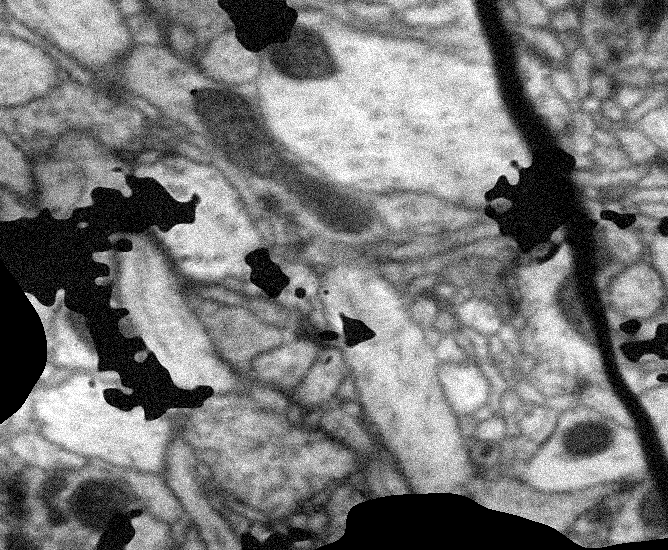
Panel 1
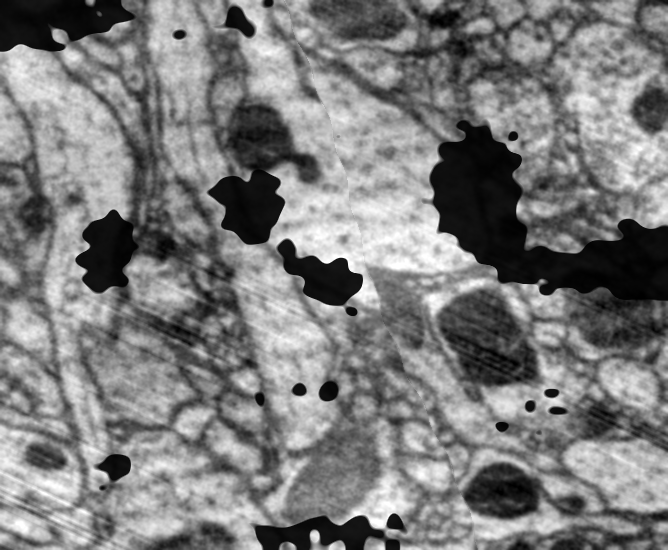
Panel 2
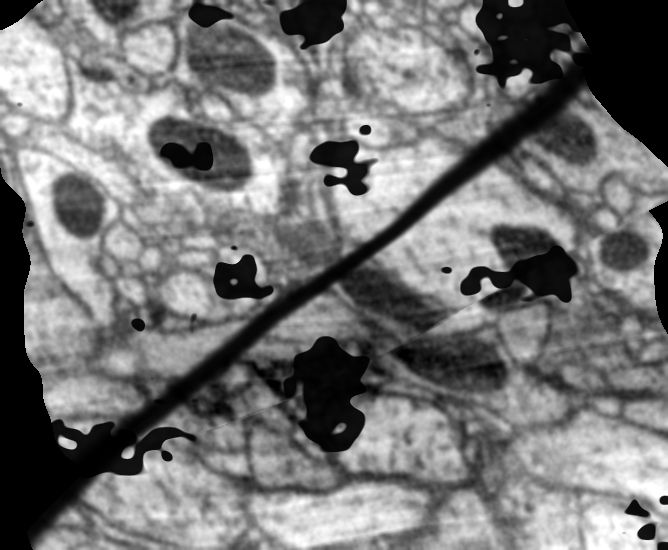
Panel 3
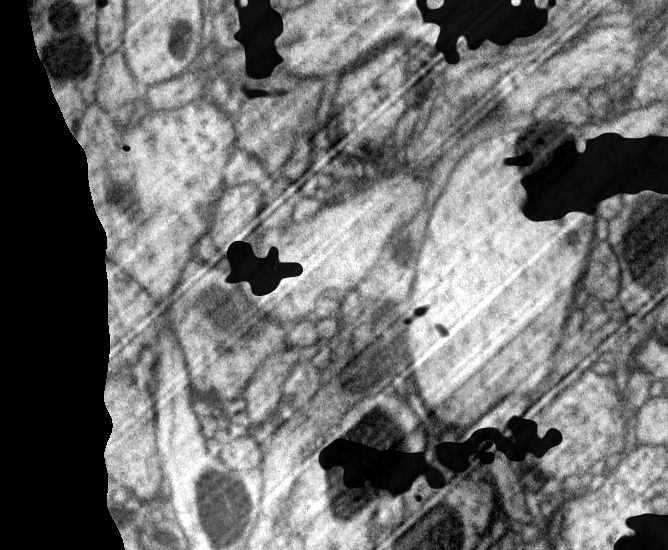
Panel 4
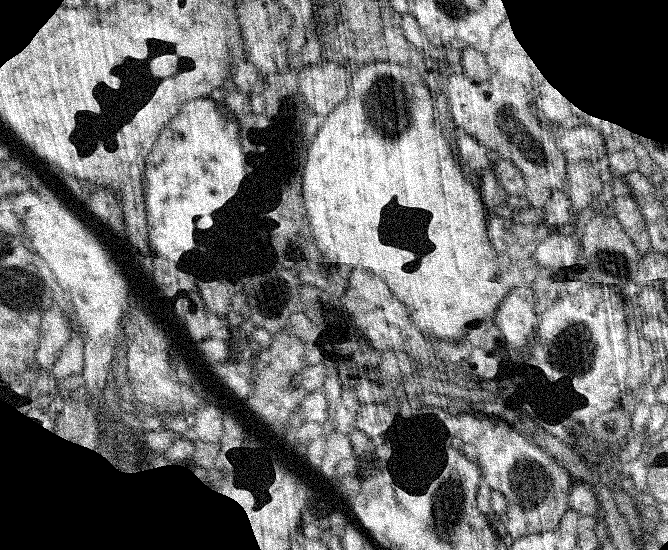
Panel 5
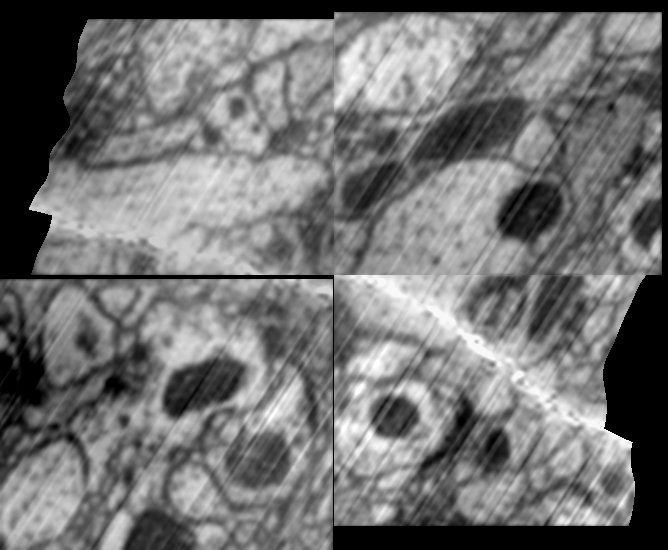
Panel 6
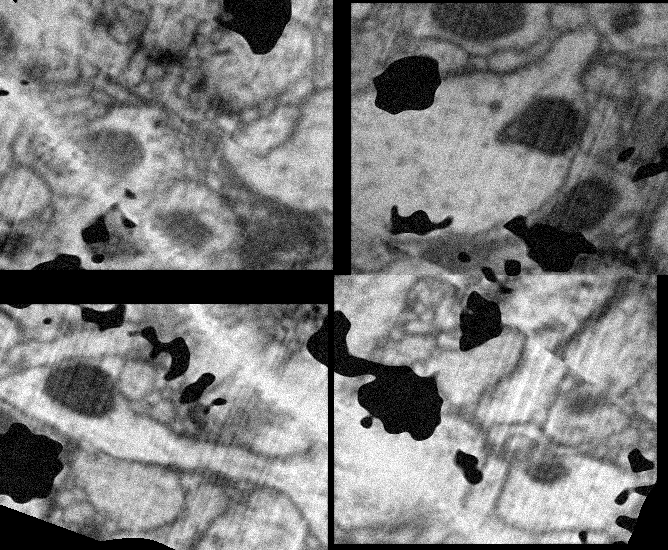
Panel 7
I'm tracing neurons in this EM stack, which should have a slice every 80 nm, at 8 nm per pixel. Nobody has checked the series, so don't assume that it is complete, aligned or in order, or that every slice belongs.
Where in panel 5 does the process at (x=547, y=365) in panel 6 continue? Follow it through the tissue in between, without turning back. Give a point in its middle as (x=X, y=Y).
(x=582, y=185)

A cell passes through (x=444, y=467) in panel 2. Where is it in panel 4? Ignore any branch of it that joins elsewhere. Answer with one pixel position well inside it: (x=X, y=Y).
(x=262, y=393)

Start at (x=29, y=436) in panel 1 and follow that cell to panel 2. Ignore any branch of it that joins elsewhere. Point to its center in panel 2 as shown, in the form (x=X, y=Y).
(x=31, y=527)

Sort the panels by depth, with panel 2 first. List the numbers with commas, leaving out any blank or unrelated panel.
2, 4, 7, 3, 1, 6, 5

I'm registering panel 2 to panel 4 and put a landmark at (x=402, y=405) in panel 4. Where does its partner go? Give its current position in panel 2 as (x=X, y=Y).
(x=448, y=292)

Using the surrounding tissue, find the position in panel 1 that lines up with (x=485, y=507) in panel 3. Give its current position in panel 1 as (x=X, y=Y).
(x=101, y=171)

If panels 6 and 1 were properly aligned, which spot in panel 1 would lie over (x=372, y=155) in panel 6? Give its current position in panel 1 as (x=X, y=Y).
(x=295, y=214)

